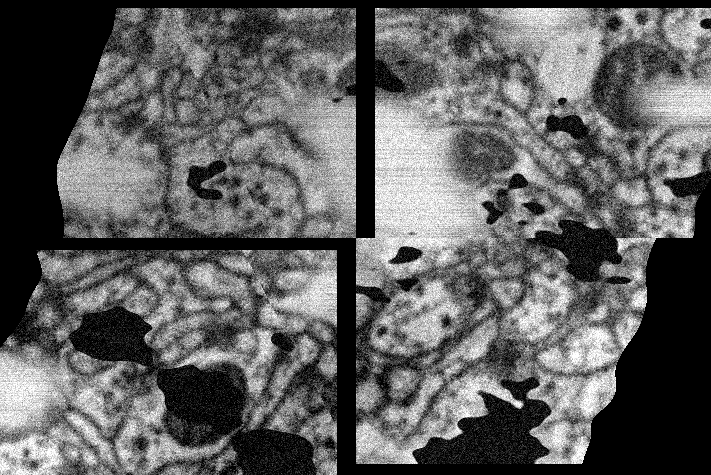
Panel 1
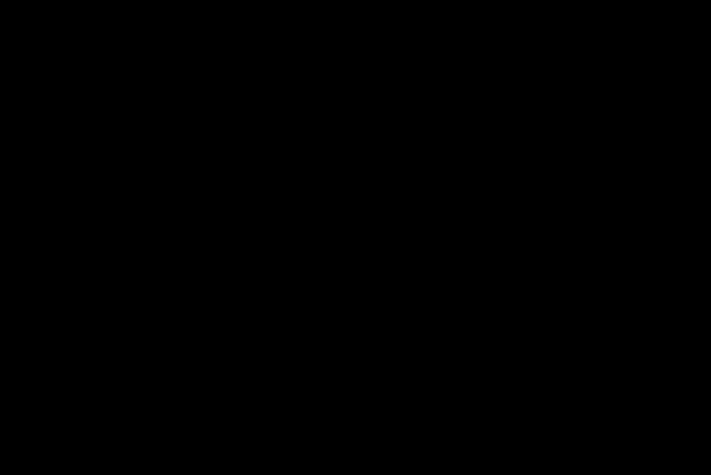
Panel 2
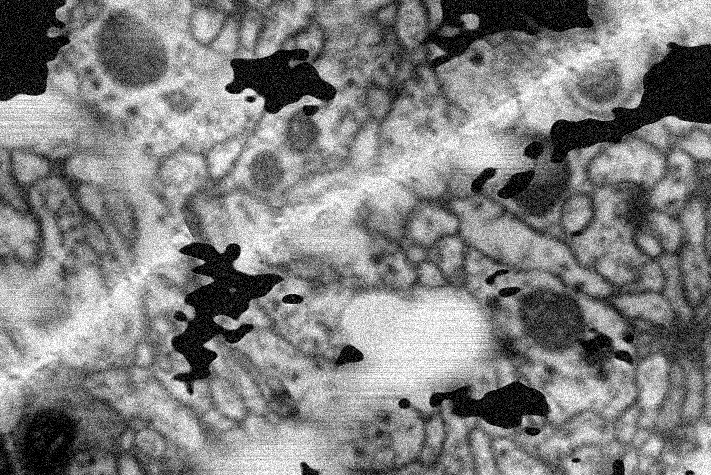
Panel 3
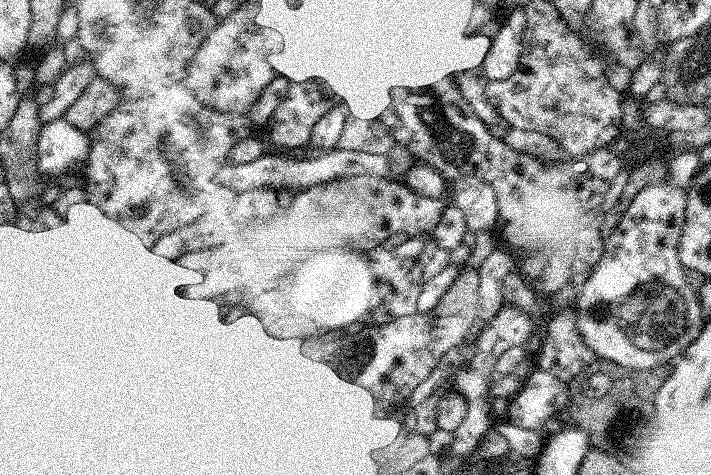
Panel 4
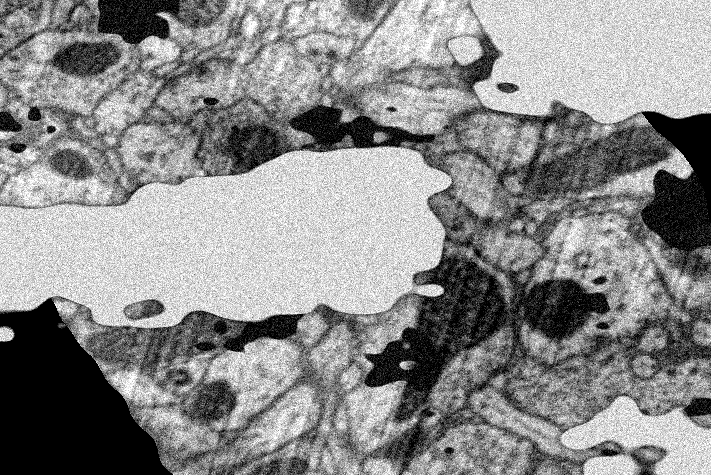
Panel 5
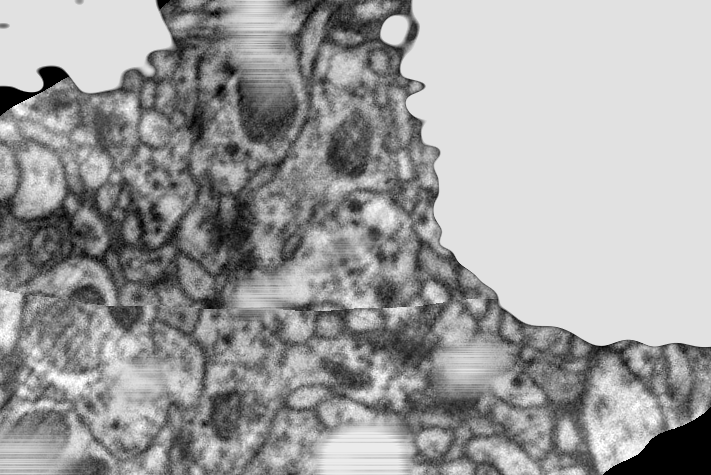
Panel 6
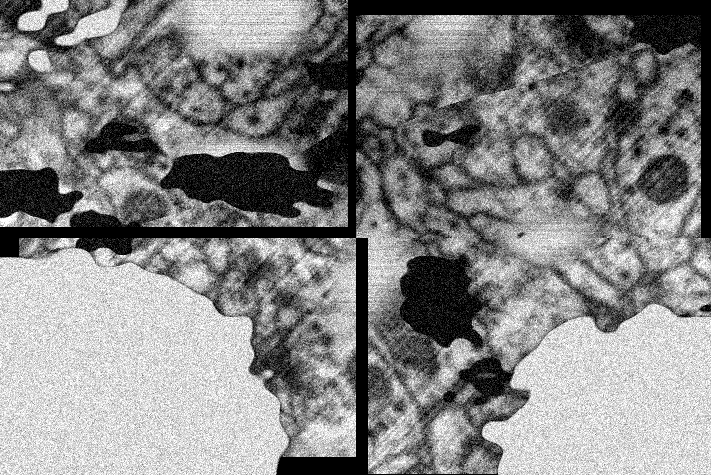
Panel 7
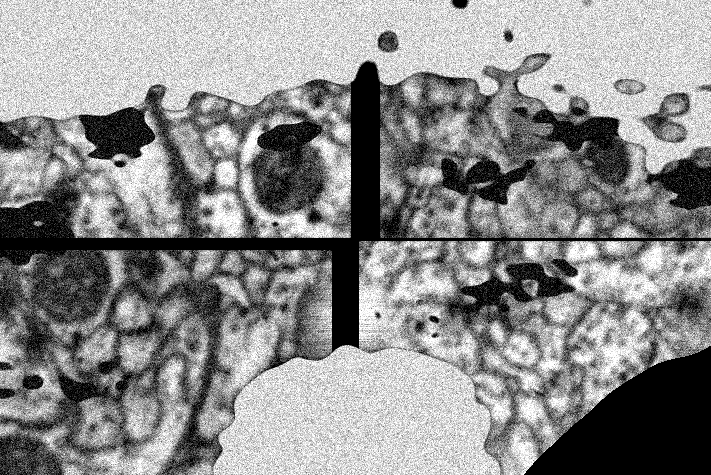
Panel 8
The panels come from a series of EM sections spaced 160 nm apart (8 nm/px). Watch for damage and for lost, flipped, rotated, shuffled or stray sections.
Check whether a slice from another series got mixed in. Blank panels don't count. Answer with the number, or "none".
5

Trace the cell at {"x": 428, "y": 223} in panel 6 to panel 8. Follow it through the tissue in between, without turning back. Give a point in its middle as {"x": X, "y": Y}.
{"x": 223, "y": 220}

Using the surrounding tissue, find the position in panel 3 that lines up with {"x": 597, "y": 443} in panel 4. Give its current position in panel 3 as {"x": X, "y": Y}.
{"x": 85, "y": 439}

